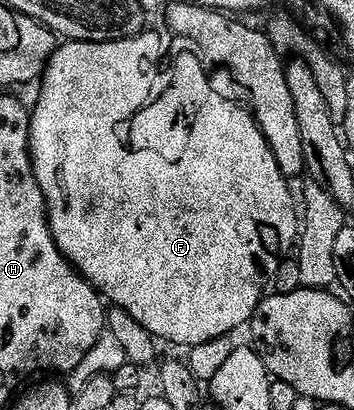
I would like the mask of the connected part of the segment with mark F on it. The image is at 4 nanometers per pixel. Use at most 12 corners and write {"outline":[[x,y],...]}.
{"outline":[[157,36],[62,43],[29,156],[158,341],[252,321],[299,204]]}

